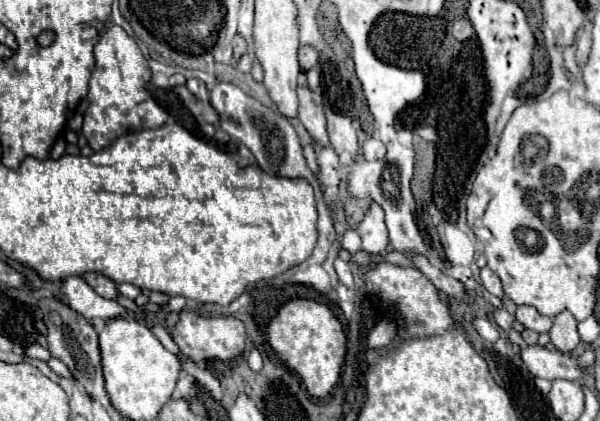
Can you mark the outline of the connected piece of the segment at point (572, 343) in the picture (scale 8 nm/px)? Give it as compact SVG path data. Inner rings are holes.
M561 312L553 318L553 328L549 332L551 336L551 344L561 350L561 352L571 352L577 348L577 344L581 342L579 340L579 334L577 334L577 320L573 318L571 312Z

